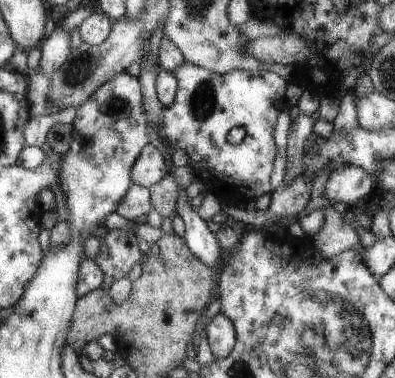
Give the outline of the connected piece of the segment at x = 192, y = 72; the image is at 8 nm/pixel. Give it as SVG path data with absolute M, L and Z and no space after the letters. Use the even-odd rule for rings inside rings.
M187 61L181 67L178 67L176 70L174 69L173 73L178 79L178 90L175 99L168 106L164 106L163 111L161 111L162 120L160 121L160 128L158 129L158 135L164 140L164 143L172 150L183 150L187 153L187 163L194 169L197 179L207 185L209 191L233 205L242 207L246 205L249 200L256 200L260 195L272 193L269 179L271 173L273 173L273 161L275 161L275 155L277 155L277 144L275 144L275 139L273 138L273 129L275 123L277 123L279 113L283 110L287 111L288 101L285 98L285 90L289 81L275 72L264 72L263 70L248 72L247 70L234 69L226 74L218 74L196 66L195 64L190 64ZM233 127L244 127L246 131L245 137L239 144L231 144L226 140L227 134Z

